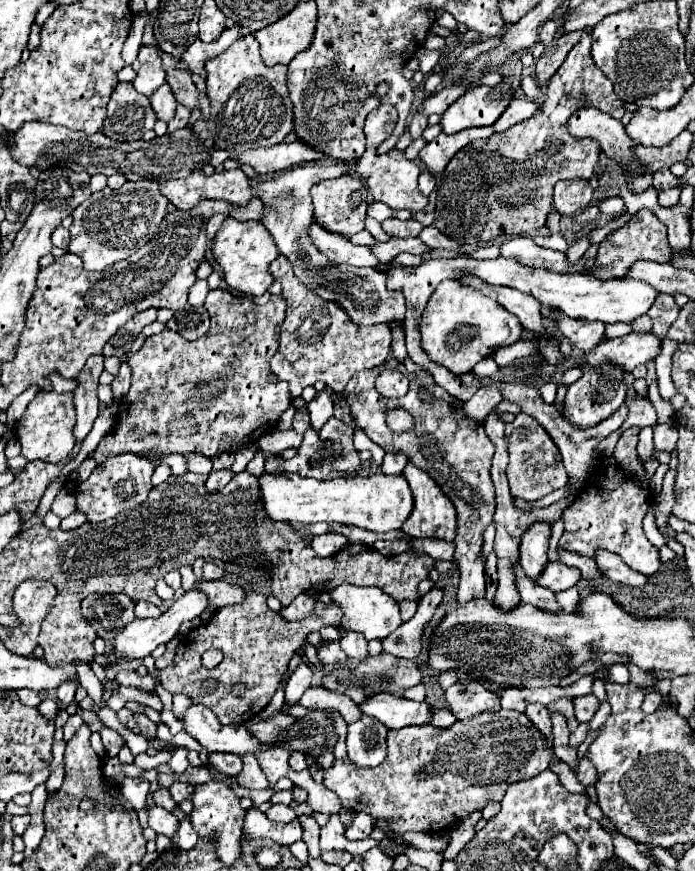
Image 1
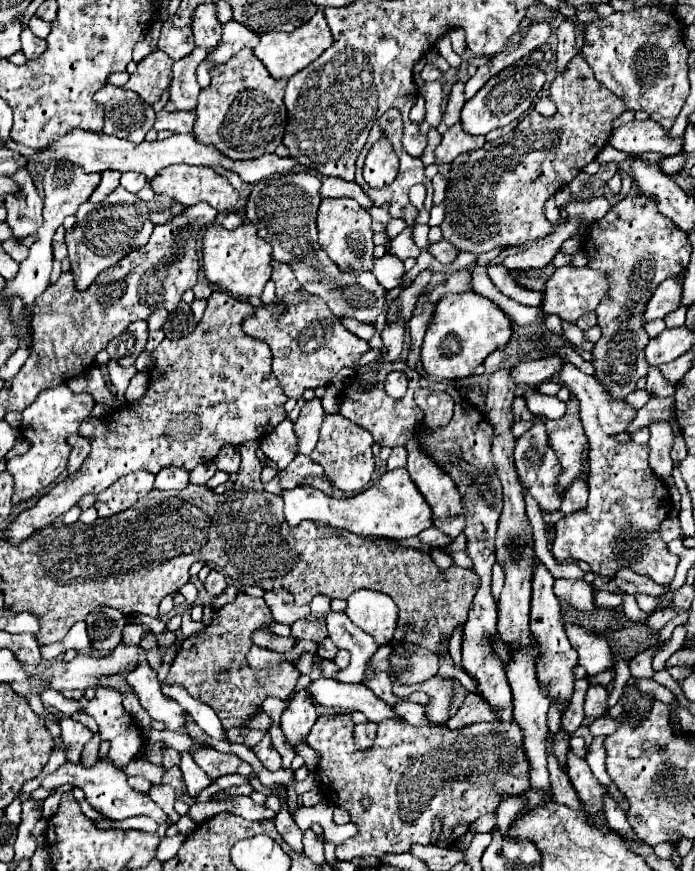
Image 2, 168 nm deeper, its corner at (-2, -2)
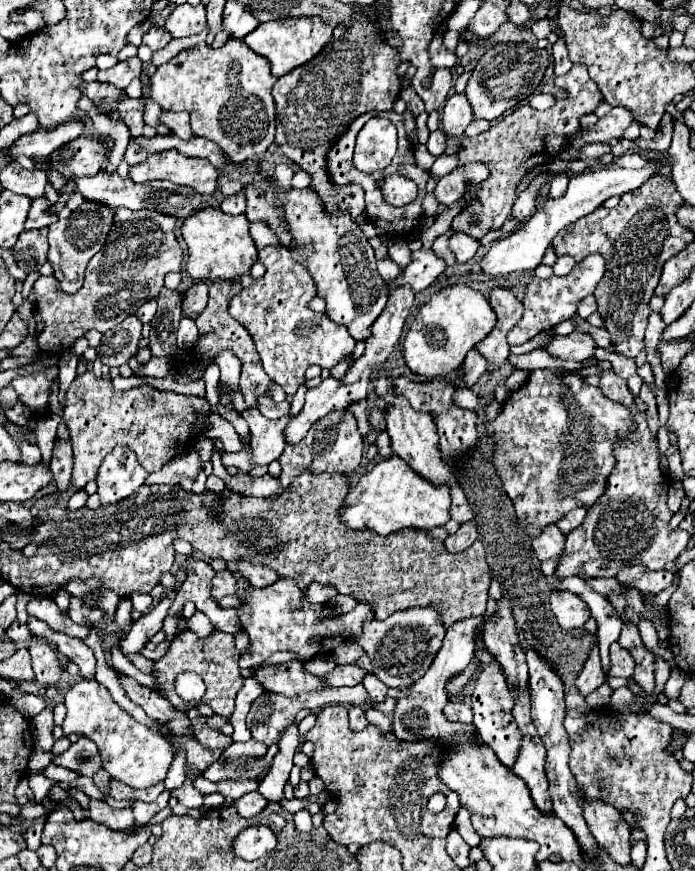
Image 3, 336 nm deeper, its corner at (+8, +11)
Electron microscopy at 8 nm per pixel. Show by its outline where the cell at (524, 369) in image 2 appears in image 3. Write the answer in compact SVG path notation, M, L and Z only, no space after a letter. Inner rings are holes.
M572 332L568 336L554 336L548 346L546 346L546 352L552 356L552 358L560 358L560 360L588 360L592 354L594 354L594 340L586 338L586 334L578 334L578 332Z

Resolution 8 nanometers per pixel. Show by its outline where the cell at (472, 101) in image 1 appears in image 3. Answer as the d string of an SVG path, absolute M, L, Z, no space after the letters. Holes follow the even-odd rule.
M498 42L490 46L472 70L472 76L464 90L464 96L472 106L474 118L484 118L492 122L500 118L506 110L512 110L518 102L526 100L540 84L548 64L550 58L546 50L540 50L524 42Z

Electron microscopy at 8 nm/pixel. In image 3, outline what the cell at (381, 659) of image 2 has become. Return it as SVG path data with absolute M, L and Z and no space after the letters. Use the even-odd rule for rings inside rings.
M340 664L332 672L328 672L324 678L326 678L328 686L336 688L336 686L356 686L362 682L364 674L366 674L366 670L360 668L358 664Z

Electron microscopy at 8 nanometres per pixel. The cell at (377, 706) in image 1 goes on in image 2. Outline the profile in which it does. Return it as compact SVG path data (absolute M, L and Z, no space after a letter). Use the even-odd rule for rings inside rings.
M318 679L308 687L308 697L320 705L336 707L342 711L362 711L368 721L380 723L382 719L398 719L388 703L378 699L366 685L338 683L334 679Z

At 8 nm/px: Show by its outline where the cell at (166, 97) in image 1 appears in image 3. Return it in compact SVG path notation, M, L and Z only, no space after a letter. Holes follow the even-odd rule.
M162 110L160 112L160 122L164 122L176 136L182 140L192 138L190 130L190 114L188 112L172 112L172 110Z

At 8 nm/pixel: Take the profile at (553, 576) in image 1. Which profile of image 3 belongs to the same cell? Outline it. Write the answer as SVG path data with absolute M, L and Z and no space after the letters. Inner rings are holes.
M554 590L550 596L550 608L558 624L566 630L582 628L590 618L588 604L584 604L578 594L572 594L568 590Z

